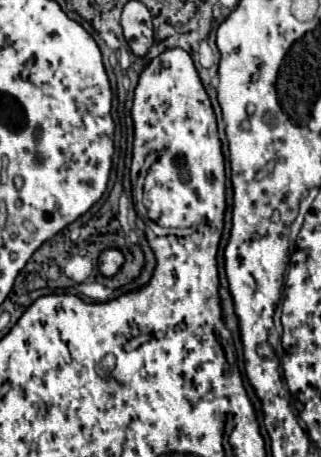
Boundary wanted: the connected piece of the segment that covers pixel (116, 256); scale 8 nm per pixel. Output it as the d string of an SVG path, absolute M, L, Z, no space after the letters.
M105 250L99 258L99 268L105 276L113 276L123 264L123 254L119 250Z

